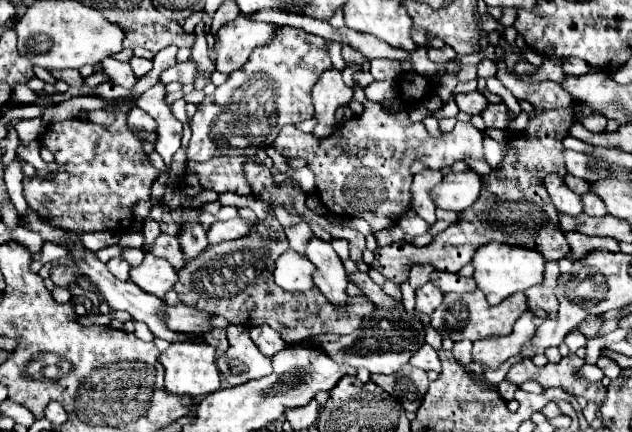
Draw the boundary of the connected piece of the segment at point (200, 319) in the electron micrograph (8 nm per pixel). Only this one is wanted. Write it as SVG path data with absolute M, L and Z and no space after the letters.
M165 304L165 322L171 330L179 330L179 332L209 332L209 322L211 316L199 312L197 308L185 306L185 304L177 304L177 306L169 306Z

